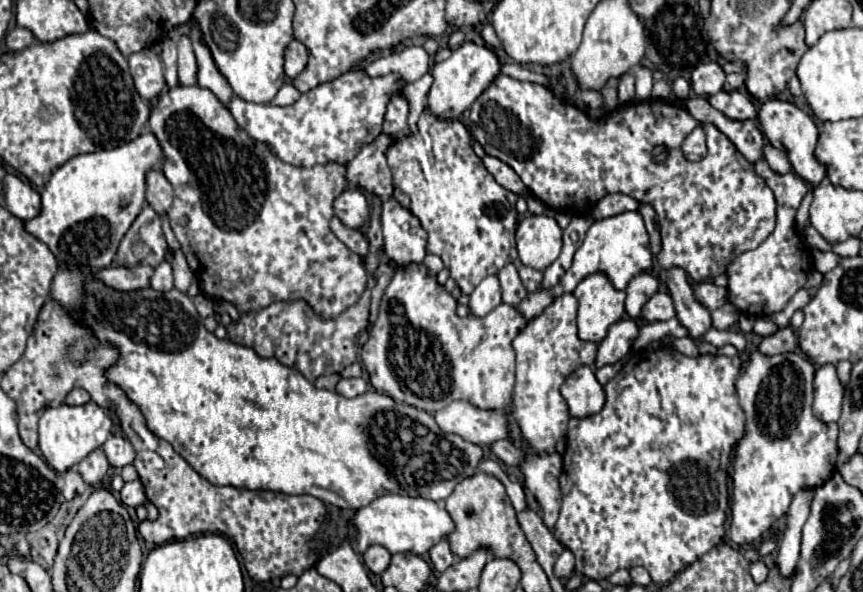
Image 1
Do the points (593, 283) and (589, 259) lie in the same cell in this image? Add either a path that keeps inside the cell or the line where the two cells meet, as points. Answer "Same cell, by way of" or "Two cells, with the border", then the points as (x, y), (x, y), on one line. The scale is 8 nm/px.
Two cells, with the border (575, 288), (578, 282), (582, 281), (582, 278), (586, 278), (588, 274), (594, 274), (594, 272), (603, 272), (606, 276), (609, 276), (613, 285)

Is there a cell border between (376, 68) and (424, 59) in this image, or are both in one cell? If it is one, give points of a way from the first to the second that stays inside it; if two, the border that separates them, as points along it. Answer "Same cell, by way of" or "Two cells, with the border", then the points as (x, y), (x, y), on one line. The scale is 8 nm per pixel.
Same cell, by way of (377, 67)

